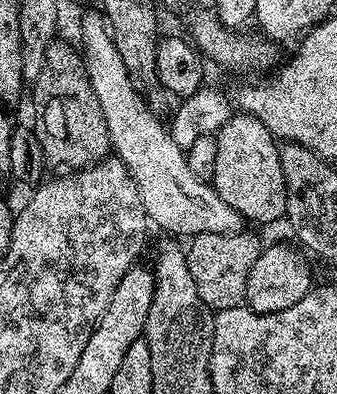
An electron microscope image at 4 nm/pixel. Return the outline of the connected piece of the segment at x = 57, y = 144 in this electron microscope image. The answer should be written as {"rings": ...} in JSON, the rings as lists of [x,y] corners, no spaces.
{"rings":[[[54,41],[47,49],[47,61],[43,61],[43,70],[37,79],[32,80],[33,111],[37,114],[35,130],[39,145],[43,145],[43,157],[50,168],[58,167],[58,172],[72,173],[94,167],[103,159],[110,158],[111,144],[107,133],[107,121],[103,121],[103,109],[99,109],[99,97],[91,89],[82,52],[76,46],[68,47],[62,41]]]}

